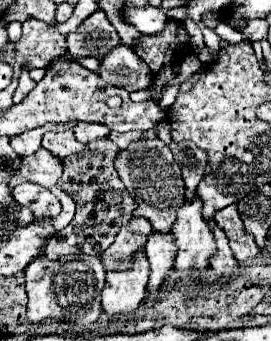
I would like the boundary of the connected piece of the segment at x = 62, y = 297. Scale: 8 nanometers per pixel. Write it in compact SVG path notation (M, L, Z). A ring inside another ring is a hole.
M44 255L36 257L24 271L26 275L26 293L28 293L28 323L40 323L44 319L54 321L98 321L102 315L100 291L104 287L104 267L98 257L90 257L90 267L82 261L50 261Z

